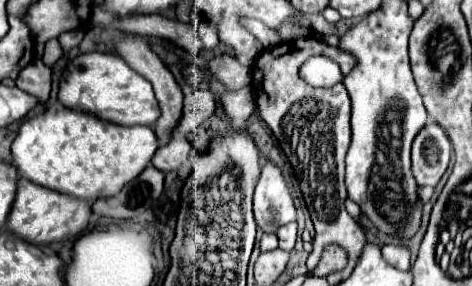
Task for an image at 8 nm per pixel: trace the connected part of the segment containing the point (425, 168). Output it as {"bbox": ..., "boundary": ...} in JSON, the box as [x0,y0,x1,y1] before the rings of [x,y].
{"bbox":[411,123,451,185],"boundary":[[[427,123],[411,149],[411,171],[419,185],[437,185],[451,157],[451,141],[437,123]]]}

